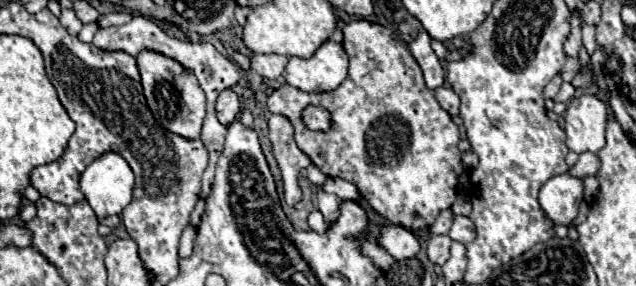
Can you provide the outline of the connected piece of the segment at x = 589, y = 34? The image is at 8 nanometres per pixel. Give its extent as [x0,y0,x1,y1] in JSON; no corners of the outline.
[583,24,595,54]

